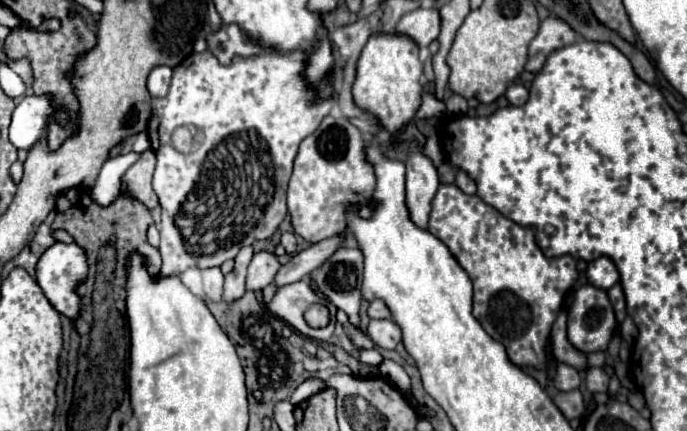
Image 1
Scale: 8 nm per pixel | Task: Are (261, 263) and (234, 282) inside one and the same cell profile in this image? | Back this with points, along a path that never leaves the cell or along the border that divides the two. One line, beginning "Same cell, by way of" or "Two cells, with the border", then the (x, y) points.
Two cells, with the border (246, 291), (247, 271), (254, 253)

